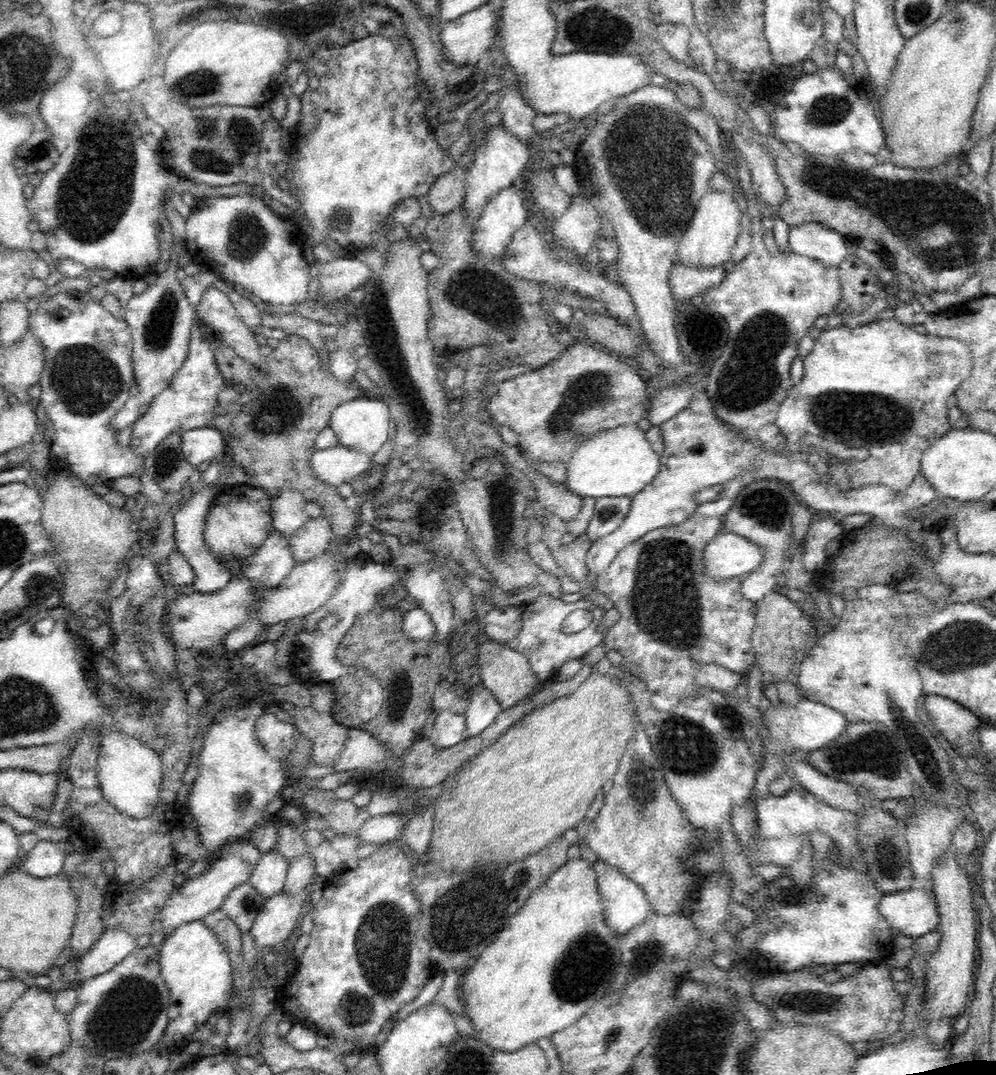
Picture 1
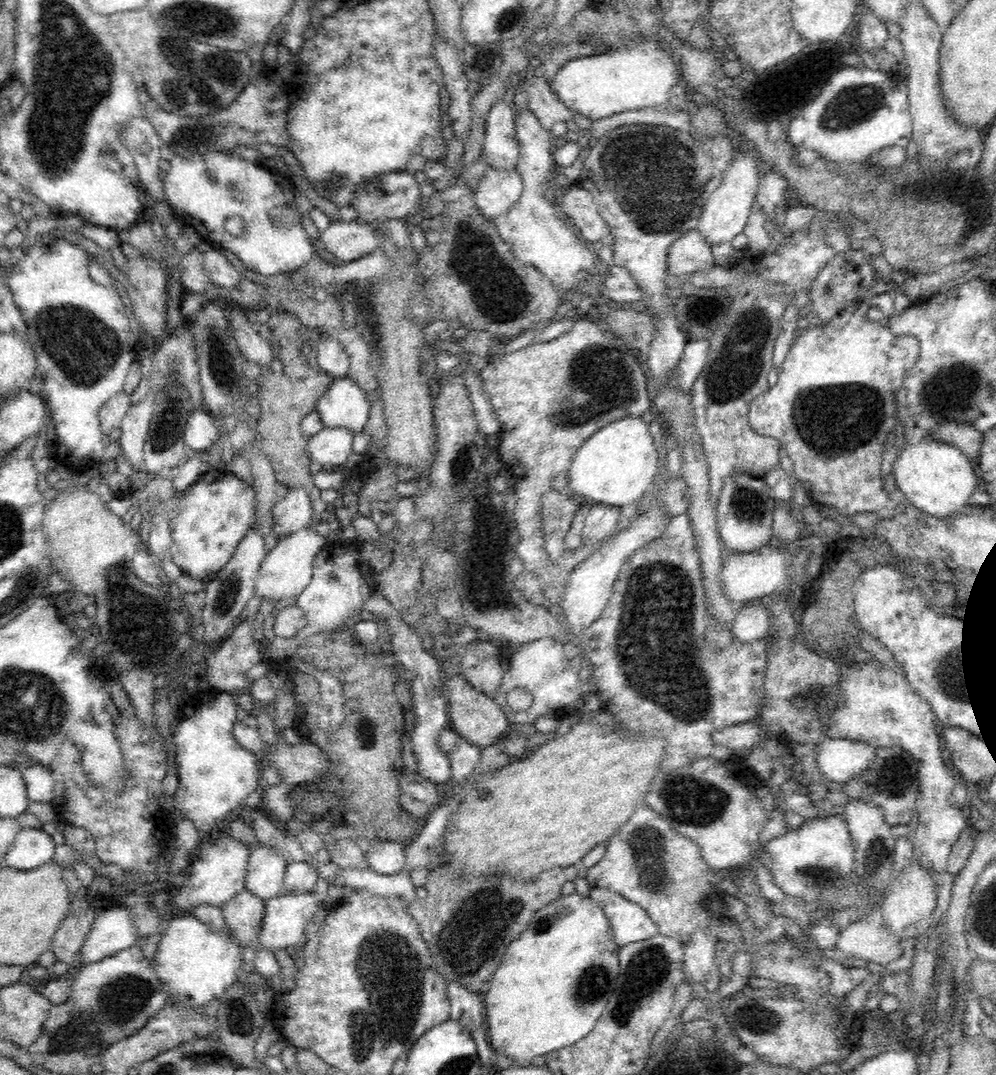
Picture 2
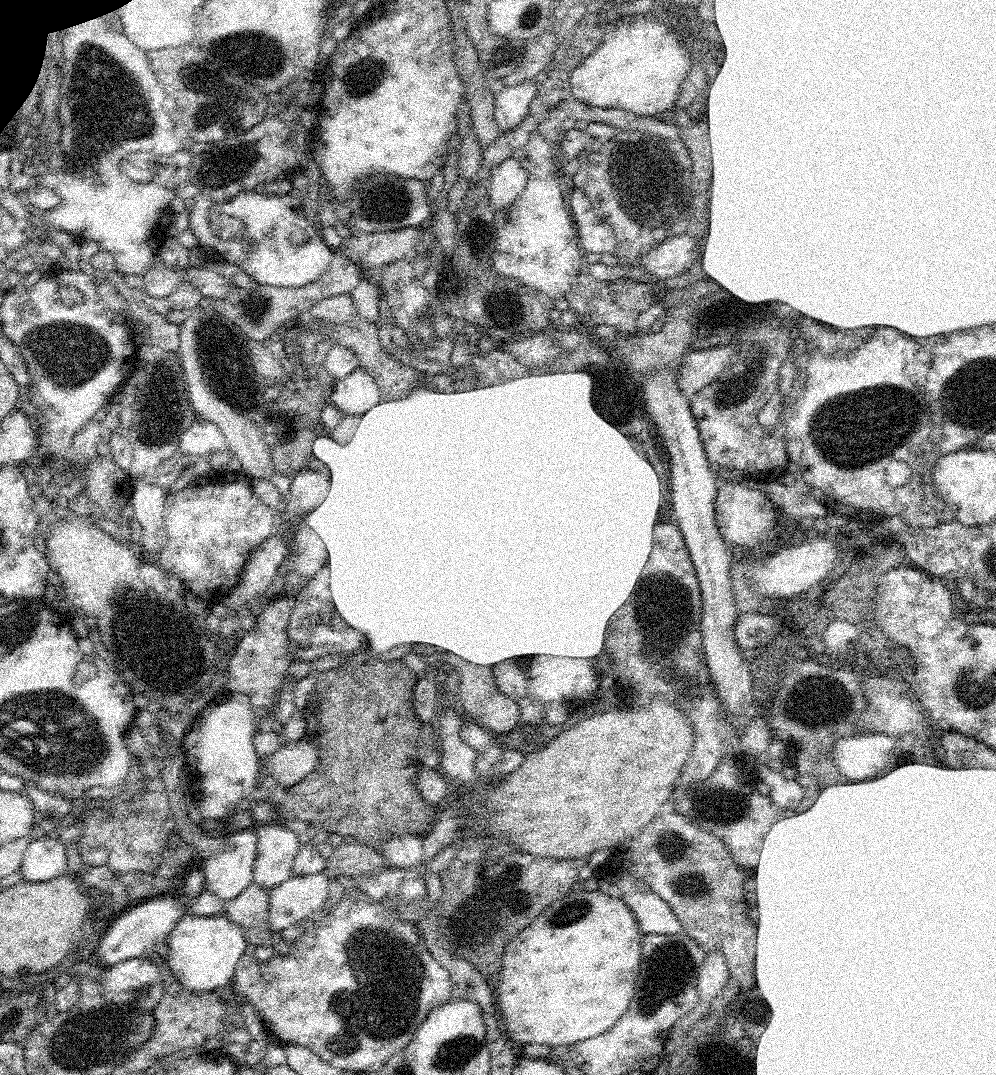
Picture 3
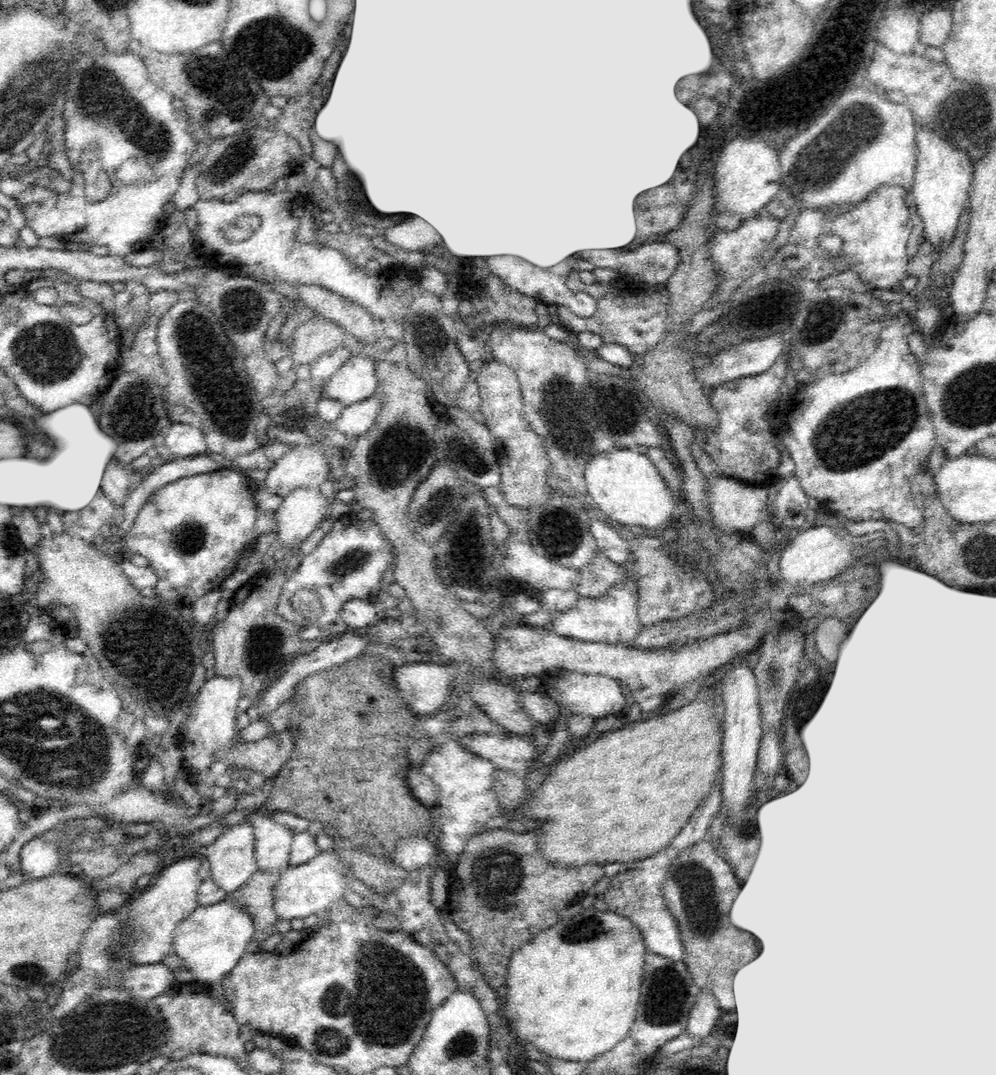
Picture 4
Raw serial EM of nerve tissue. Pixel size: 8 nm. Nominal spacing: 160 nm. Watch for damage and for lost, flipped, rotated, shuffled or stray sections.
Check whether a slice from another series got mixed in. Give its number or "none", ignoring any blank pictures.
none

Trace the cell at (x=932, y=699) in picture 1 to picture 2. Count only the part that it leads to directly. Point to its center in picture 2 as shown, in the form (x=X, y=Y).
(x=975, y=759)

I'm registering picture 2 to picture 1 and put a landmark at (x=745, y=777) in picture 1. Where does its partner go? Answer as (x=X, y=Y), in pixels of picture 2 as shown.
(x=750, y=816)

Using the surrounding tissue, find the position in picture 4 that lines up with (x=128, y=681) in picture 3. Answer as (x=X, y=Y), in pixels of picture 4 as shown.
(x=116, y=673)

